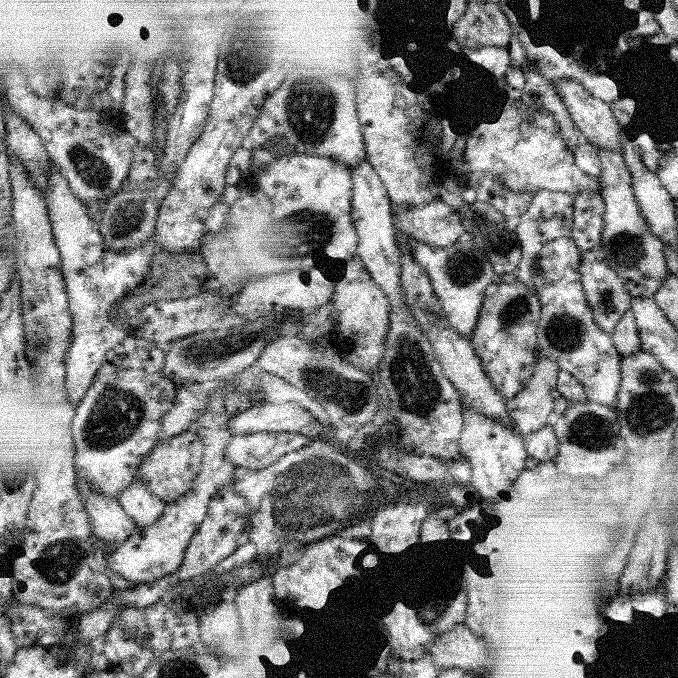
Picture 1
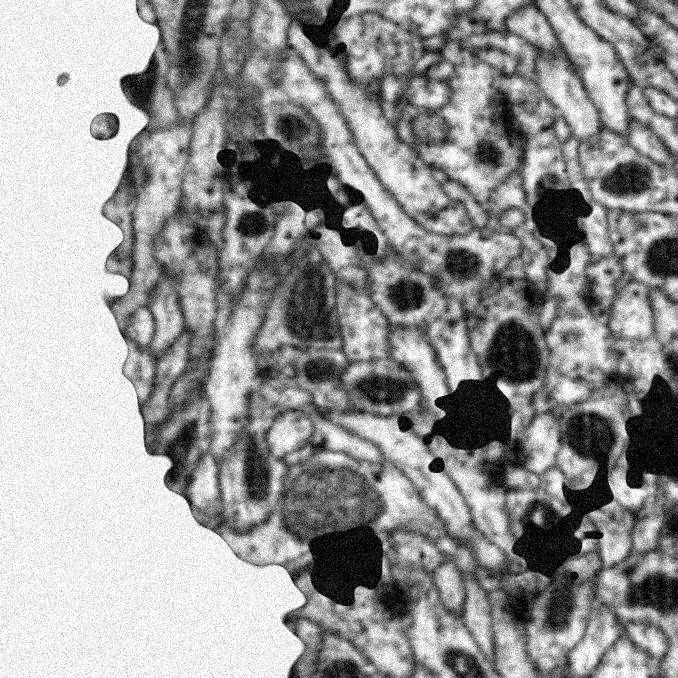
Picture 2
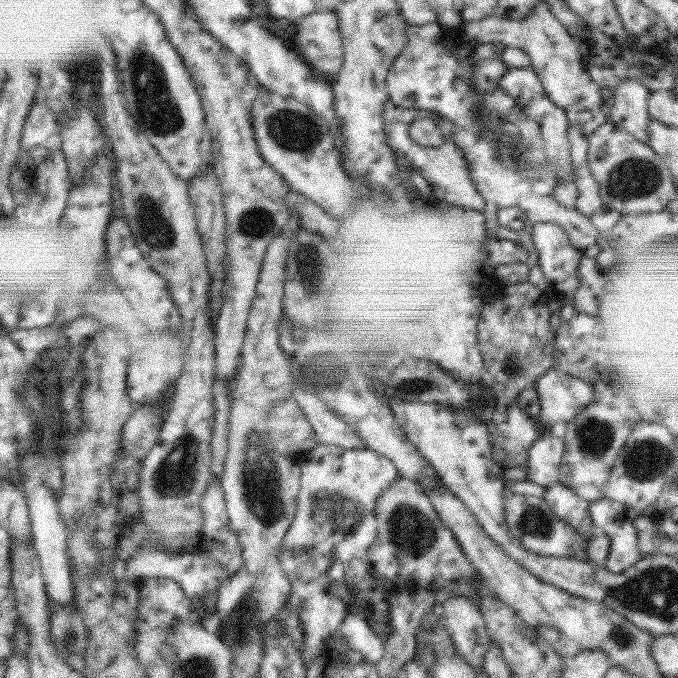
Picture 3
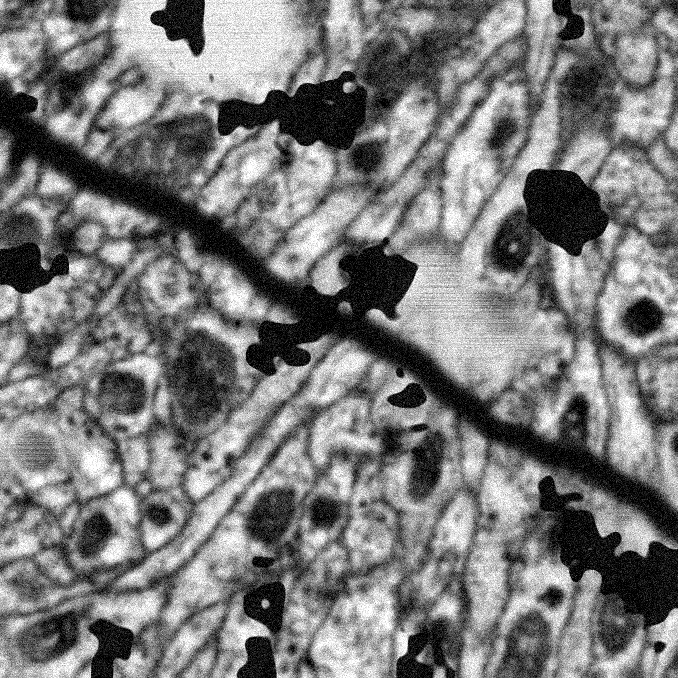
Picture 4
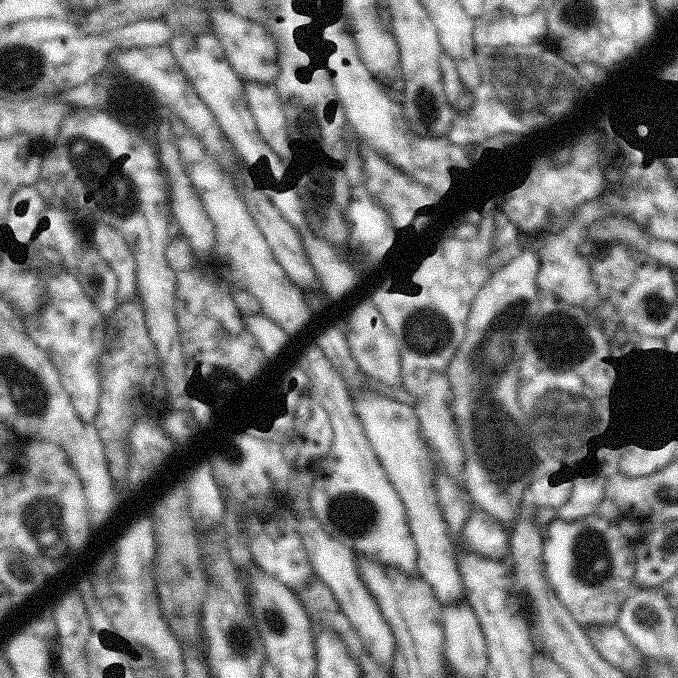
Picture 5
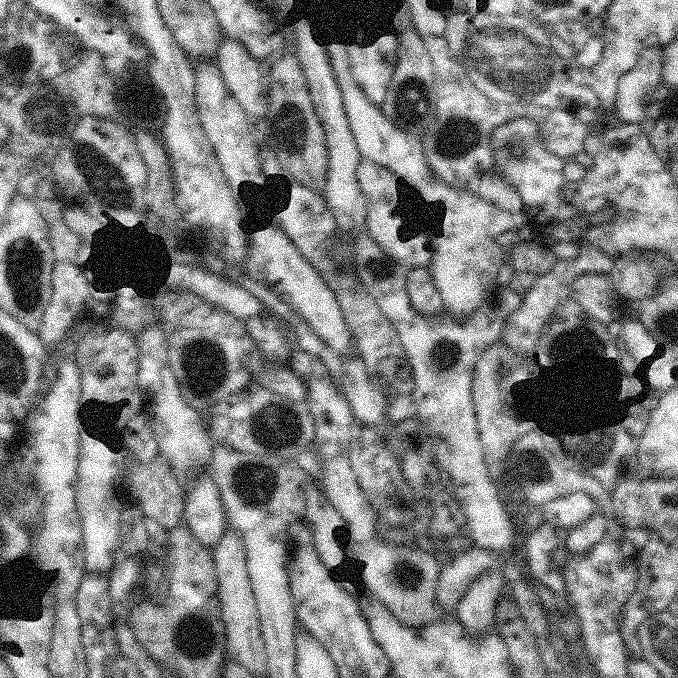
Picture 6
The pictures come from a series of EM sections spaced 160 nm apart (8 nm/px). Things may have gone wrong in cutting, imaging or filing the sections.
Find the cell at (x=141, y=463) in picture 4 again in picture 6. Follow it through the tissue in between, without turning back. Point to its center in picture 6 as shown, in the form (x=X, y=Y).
(x=572, y=509)

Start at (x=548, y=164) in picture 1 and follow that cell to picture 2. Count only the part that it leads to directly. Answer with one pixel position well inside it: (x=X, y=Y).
(x=479, y=153)

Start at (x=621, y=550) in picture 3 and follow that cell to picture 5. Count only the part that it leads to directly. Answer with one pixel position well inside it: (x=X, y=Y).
(x=648, y=621)

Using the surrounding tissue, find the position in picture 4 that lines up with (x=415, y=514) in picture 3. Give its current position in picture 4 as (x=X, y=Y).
(x=272, y=496)

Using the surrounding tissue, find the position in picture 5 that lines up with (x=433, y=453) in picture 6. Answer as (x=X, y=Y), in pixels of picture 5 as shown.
(x=419, y=437)

